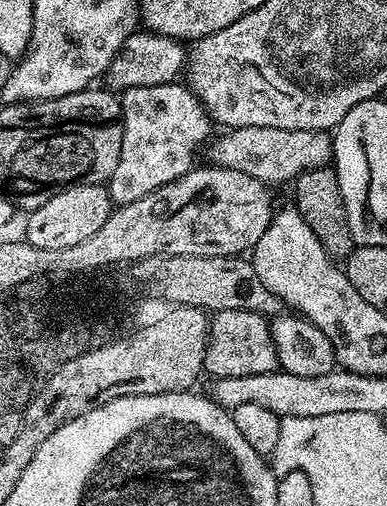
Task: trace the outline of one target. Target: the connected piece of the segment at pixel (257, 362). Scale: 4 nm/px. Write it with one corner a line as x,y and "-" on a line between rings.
224,310
213,313
210,322
210,340
206,343
206,363
204,365
211,377
243,376
244,374
268,374
278,368
278,355
276,346
272,342
270,325
267,317
259,316
257,312
244,310

